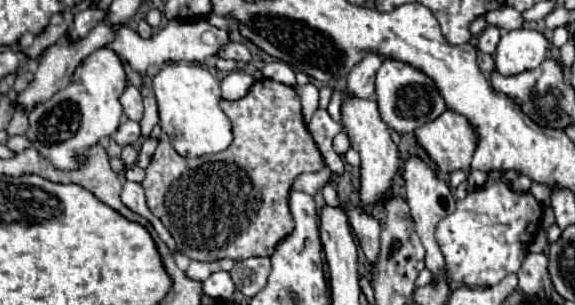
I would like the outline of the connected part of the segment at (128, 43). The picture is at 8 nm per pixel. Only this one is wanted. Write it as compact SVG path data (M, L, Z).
M205 18L199 20L169 20L163 30L159 30L149 40L143 40L135 30L131 30L125 24L115 24L115 38L107 44L109 50L113 50L121 60L125 60L135 72L143 74L149 66L161 66L165 62L195 62L203 64L209 58L217 56L223 46L229 42L229 32L221 30L217 26L211 26Z

